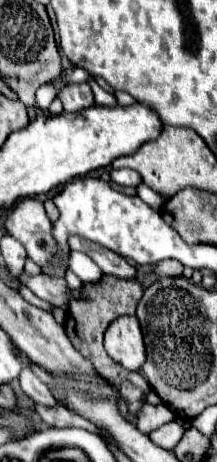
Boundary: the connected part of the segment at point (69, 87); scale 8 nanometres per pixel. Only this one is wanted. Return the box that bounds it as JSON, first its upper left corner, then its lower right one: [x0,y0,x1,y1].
[56,83,94,113]

